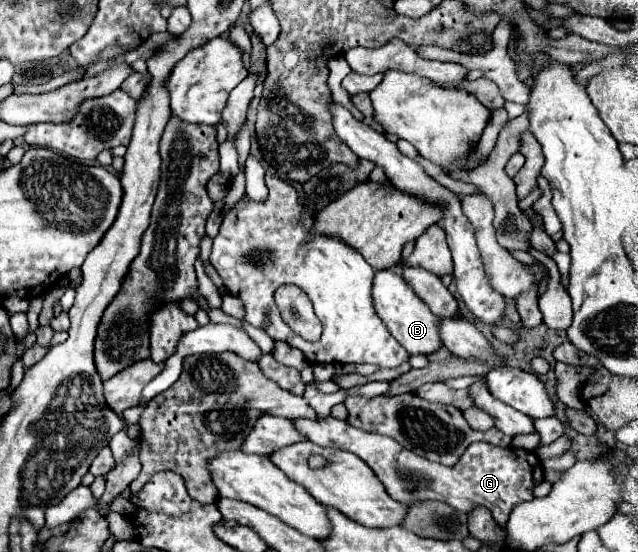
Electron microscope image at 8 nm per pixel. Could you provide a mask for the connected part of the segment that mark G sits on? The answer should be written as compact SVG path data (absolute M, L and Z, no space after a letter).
M316 363L314 369L314 381L306 385L304 399L308 405L316 411L316 419L294 419L296 431L302 431L306 439L320 447L334 447L344 449L354 455L358 455L384 483L388 495L400 503L412 503L420 499L436 499L444 501L458 511L468 513L474 505L484 505L492 511L496 523L504 527L508 521L508 515L516 503L534 499L532 489L544 479L544 469L538 457L534 457L532 451L526 449L512 449L512 447L496 447L490 443L472 443L458 463L454 467L444 467L440 463L428 461L418 457L412 451L406 451L402 445L398 445L390 437L382 437L376 433L368 433L362 429L350 427L348 421L334 419L330 415L330 409L334 407L334 395L324 395L318 391L318 383L332 379L334 365L332 363Z

